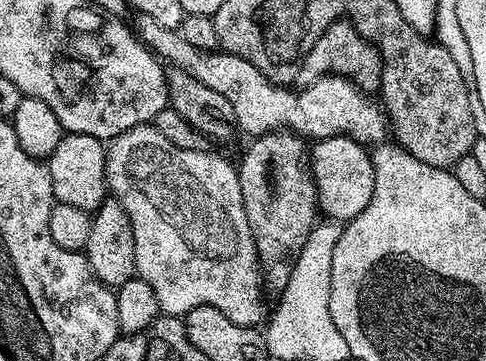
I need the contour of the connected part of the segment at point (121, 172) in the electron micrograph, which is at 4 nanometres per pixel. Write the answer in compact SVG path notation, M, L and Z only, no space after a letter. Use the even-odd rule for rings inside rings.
M154 124L138 125L129 131L125 131L120 137L114 138L106 146L107 151L107 187L110 196L116 197L125 207L125 215L129 215L129 223L133 223L133 243L135 244L135 272L142 281L153 287L153 295L157 295L157 303L160 310L167 315L185 315L193 311L193 307L217 307L221 315L233 319L238 325L250 325L259 327L264 324L263 297L265 298L265 286L263 274L259 267L257 247L253 243L253 231L249 231L249 219L245 211L245 203L241 199L241 183L239 182L239 170L231 165L219 153L206 153L206 148L182 149L173 144Z

